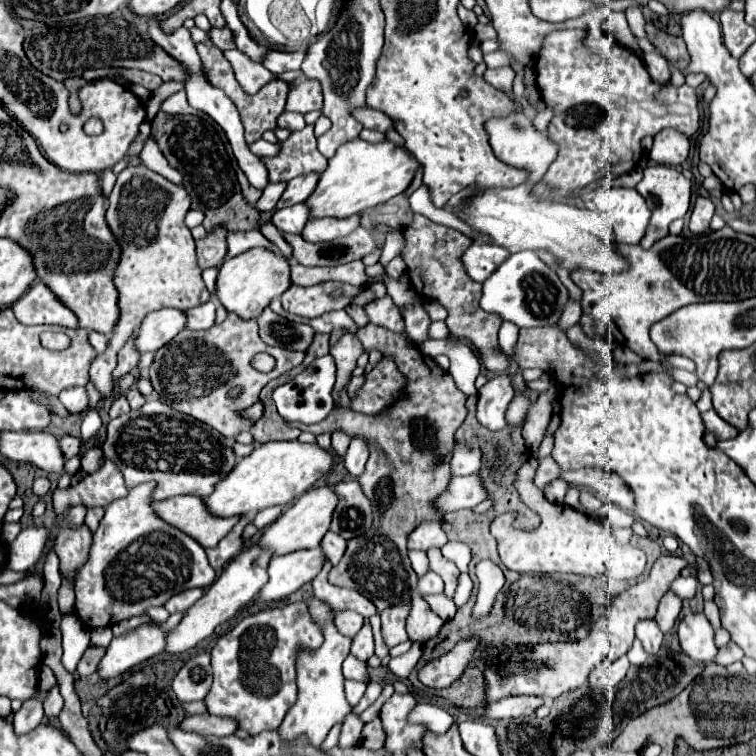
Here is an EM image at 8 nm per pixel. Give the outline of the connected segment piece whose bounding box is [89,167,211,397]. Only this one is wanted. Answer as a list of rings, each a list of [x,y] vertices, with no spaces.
[[[129,167],[117,175],[115,187],[107,199],[105,221],[121,247],[121,257],[113,275],[119,293],[119,319],[109,335],[107,349],[93,359],[89,369],[89,377],[103,397],[109,397],[115,387],[111,371],[117,365],[117,351],[127,343],[149,311],[163,307],[185,311],[211,299],[195,259],[195,239],[183,223],[189,205],[191,199],[181,185],[167,181],[147,167]]]

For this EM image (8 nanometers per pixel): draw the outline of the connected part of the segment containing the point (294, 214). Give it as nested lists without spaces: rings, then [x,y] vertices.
[[[305,203],[279,209],[271,217],[271,223],[283,233],[301,233],[301,227],[305,227],[307,221],[309,221],[309,211],[305,211]]]

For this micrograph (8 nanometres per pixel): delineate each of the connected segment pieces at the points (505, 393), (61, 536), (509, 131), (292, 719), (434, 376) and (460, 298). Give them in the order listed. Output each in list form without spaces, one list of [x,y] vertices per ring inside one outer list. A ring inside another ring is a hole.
[[[501,373],[495,375],[485,387],[479,389],[477,403],[477,419],[491,431],[499,431],[507,425],[505,411],[513,399],[515,391],[511,385],[511,375]]]
[[[81,525],[77,529],[69,527],[59,529],[53,549],[61,561],[59,569],[65,577],[73,579],[77,567],[81,567],[81,563],[87,559],[89,543],[91,543],[91,531],[87,525]]]
[[[513,113],[513,115],[505,117],[505,119],[491,119],[485,127],[489,131],[489,143],[491,143],[491,149],[495,151],[497,159],[501,159],[503,163],[507,163],[511,167],[527,171],[527,177],[529,177],[529,181],[533,185],[543,179],[549,163],[557,155],[557,145],[551,143],[545,133],[539,133],[531,125],[531,119],[527,115]]]
[[[309,599],[305,603],[307,603],[311,619],[321,627],[325,641],[319,649],[307,649],[307,647],[297,649],[297,689],[299,693],[297,693],[295,705],[289,709],[287,717],[283,719],[279,733],[285,741],[293,741],[297,735],[305,733],[309,737],[309,743],[319,747],[323,739],[327,737],[329,729],[341,723],[345,715],[351,713],[351,705],[347,703],[345,693],[343,693],[345,677],[341,673],[341,663],[349,655],[351,639],[337,631],[337,627],[333,625],[333,611],[327,603],[323,603],[321,599]]]
[[[367,323],[357,331],[357,337],[365,351],[379,349],[383,355],[395,357],[399,369],[403,375],[407,375],[405,399],[397,401],[375,417],[335,407],[335,411],[331,411],[319,423],[287,425],[301,431],[311,431],[313,435],[341,429],[351,439],[363,437],[367,441],[369,461],[365,475],[361,475],[359,481],[337,481],[333,485],[339,503],[333,511],[331,529],[337,531],[337,535],[343,539],[351,541],[347,541],[347,549],[341,561],[329,571],[329,583],[359,591],[377,607],[377,611],[383,611],[397,603],[409,603],[411,595],[417,591],[417,575],[407,559],[407,535],[413,527],[417,527],[421,519],[441,519],[441,515],[433,511],[431,501],[441,495],[451,479],[449,461],[453,455],[453,435],[467,415],[467,395],[461,393],[453,377],[443,371],[435,359],[423,355],[421,349],[407,339],[405,333],[395,333],[385,327]],[[369,523],[373,525],[369,531],[365,531]],[[361,531],[365,531],[363,537],[357,537]]]
[[[413,215],[411,225],[403,229],[403,237],[405,237],[405,247],[401,255],[407,263],[407,275],[409,275],[413,289],[421,297],[433,297],[449,311],[447,327],[451,335],[459,339],[469,339],[475,345],[475,349],[481,353],[481,361],[489,371],[493,373],[507,371],[509,367],[507,357],[501,353],[499,343],[497,343],[497,331],[501,327],[501,317],[495,313],[487,313],[479,307],[481,285],[469,279],[461,263],[461,251],[465,251],[465,247],[471,245],[471,239],[459,233],[457,229],[437,225],[423,215]]]

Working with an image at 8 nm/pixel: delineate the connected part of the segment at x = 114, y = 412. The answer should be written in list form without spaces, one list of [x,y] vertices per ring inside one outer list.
[[[119,395],[119,397],[113,401],[111,409],[109,409],[109,417],[115,419],[115,417],[119,417],[119,415],[123,415],[123,413],[129,413],[129,403],[127,403],[127,399],[125,399],[123,395]]]

